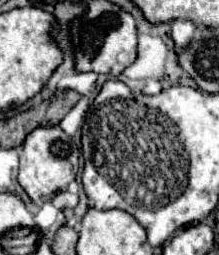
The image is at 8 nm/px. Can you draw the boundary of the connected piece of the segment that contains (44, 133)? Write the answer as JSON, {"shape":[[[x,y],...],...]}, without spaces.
{"shape":[[[60,126],[36,128],[24,140],[22,154],[20,154],[18,182],[36,206],[40,206],[44,202],[50,202],[56,196],[56,192],[66,190],[68,184],[76,178],[76,174],[78,174],[78,156],[80,156],[78,146],[74,144],[74,140]]]}

